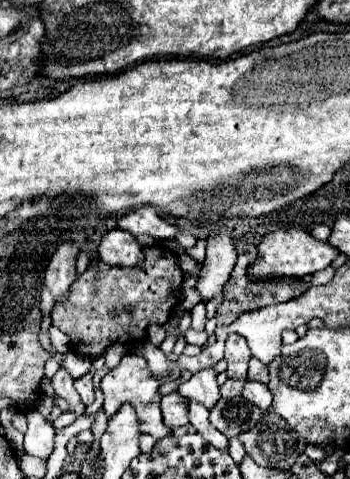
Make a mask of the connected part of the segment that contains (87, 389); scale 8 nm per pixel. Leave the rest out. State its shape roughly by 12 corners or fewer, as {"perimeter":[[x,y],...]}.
{"perimeter":[[93,374],[75,380],[85,406],[93,404]]}

